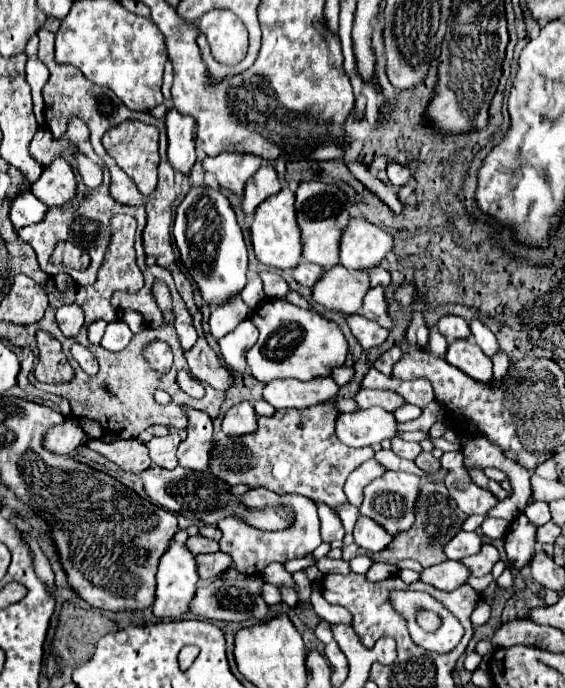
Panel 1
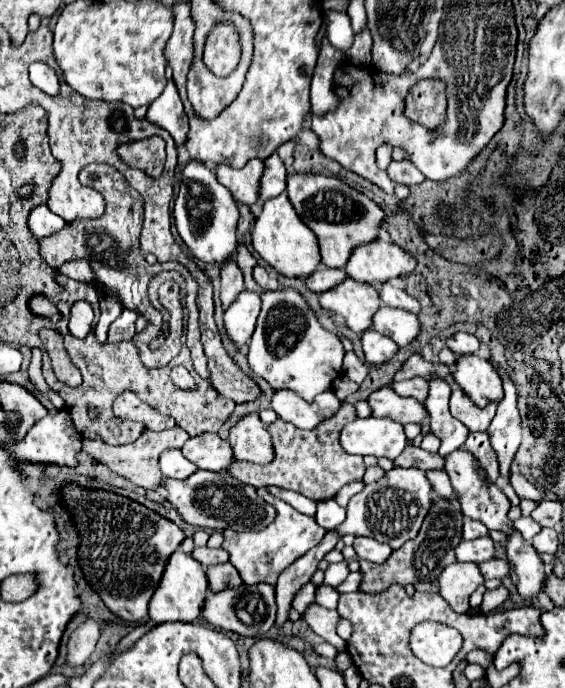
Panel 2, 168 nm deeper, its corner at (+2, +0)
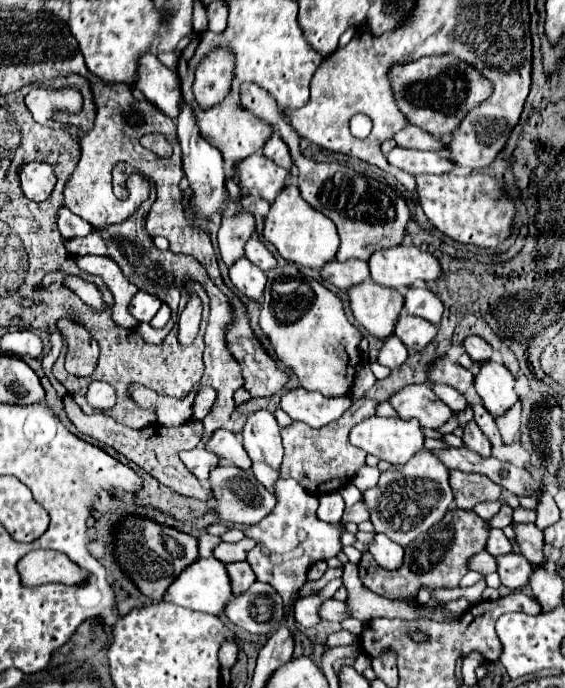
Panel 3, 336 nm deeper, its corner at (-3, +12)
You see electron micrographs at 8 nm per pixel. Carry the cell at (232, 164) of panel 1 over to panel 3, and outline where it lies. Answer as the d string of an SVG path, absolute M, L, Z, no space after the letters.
M253 154L237 162L237 176L251 196L273 202L287 186L291 172L273 164L263 154Z

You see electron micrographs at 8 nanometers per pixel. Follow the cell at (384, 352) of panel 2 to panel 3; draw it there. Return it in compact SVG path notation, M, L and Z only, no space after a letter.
M391 336L385 340L381 352L379 352L379 364L387 366L387 368L399 368L405 360L407 360L407 348L403 346L403 342L397 336Z

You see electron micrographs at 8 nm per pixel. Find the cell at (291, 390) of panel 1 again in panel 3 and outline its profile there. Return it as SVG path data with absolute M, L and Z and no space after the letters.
M297 388L287 392L281 398L281 408L297 422L305 422L311 428L321 428L337 418L343 416L343 412L349 408L351 398L339 396L339 398L325 398L319 392L309 392L305 388Z

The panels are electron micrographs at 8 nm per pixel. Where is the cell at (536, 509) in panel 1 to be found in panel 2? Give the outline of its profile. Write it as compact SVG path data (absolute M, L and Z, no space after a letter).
M521 516L519 519L514 521L514 528L518 528L522 532L522 536L526 540L530 540L534 534L540 532L540 526L532 519L531 516Z

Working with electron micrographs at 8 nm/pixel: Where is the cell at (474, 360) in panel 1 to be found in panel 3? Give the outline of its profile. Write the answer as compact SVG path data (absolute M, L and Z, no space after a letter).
M493 360L479 364L479 368L481 370L475 376L475 390L487 412L497 420L519 400L515 392L515 378L505 366Z

